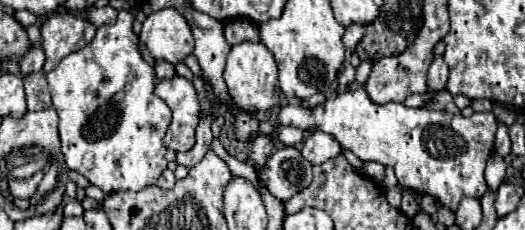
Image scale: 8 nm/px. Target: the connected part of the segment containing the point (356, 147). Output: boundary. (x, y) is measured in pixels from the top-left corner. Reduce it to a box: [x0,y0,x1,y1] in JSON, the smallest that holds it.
[278,86,496,212]

